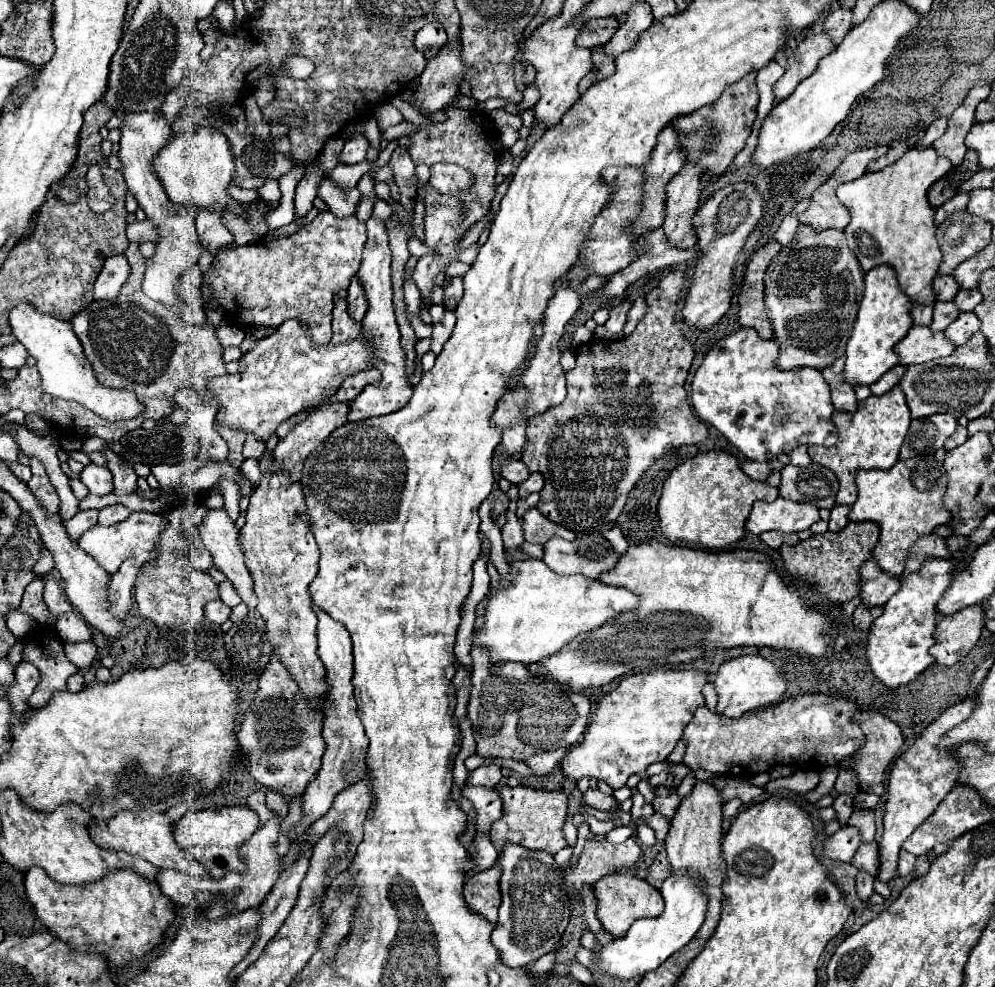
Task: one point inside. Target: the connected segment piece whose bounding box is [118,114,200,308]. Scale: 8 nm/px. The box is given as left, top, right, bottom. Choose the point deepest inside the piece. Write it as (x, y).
(143, 135)

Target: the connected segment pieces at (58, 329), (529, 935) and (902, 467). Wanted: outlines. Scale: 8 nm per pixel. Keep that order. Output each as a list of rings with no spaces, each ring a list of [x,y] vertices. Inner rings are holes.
[[[20,302],[10,310],[10,326],[12,334],[18,342],[26,346],[26,350],[36,358],[36,366],[42,376],[42,388],[56,398],[76,400],[88,410],[100,414],[106,420],[128,420],[138,416],[144,408],[136,400],[136,396],[128,390],[108,390],[96,382],[92,364],[84,358],[80,340],[72,332],[72,326],[64,320],[56,320],[54,316],[38,312],[30,302]]]
[[[506,844],[496,862],[502,866],[502,904],[496,930],[492,932],[492,944],[504,966],[524,968],[534,964],[540,956],[552,952],[566,930],[570,918],[570,898],[564,886],[564,872],[556,866],[552,854],[526,850],[520,844]]]
[[[932,454],[914,456],[908,460],[898,460],[890,470],[860,470],[856,476],[856,484],[858,484],[858,502],[852,506],[850,510],[850,520],[852,522],[864,522],[864,520],[872,520],[880,526],[880,540],[874,548],[874,560],[878,562],[878,566],[888,572],[890,576],[902,576],[904,566],[906,566],[906,554],[912,548],[912,544],[926,536],[932,534],[932,530],[940,524],[948,524],[950,520],[950,512],[944,508],[942,498],[946,492],[946,484],[948,484],[948,476],[942,462],[937,461]]]

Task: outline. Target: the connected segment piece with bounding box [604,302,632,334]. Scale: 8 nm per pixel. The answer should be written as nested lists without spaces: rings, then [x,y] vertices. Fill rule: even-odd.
[[[620,302],[618,306],[614,306],[614,308],[610,310],[610,318],[608,318],[608,322],[604,324],[610,334],[622,332],[624,322],[626,322],[626,314],[628,314],[630,308],[632,308],[632,302]]]

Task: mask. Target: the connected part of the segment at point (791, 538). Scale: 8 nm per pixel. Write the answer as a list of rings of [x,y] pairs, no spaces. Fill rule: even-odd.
[[[764,532],[760,534],[760,540],[768,546],[768,548],[774,548],[778,550],[782,544],[798,544],[798,534],[786,534],[786,532]]]

